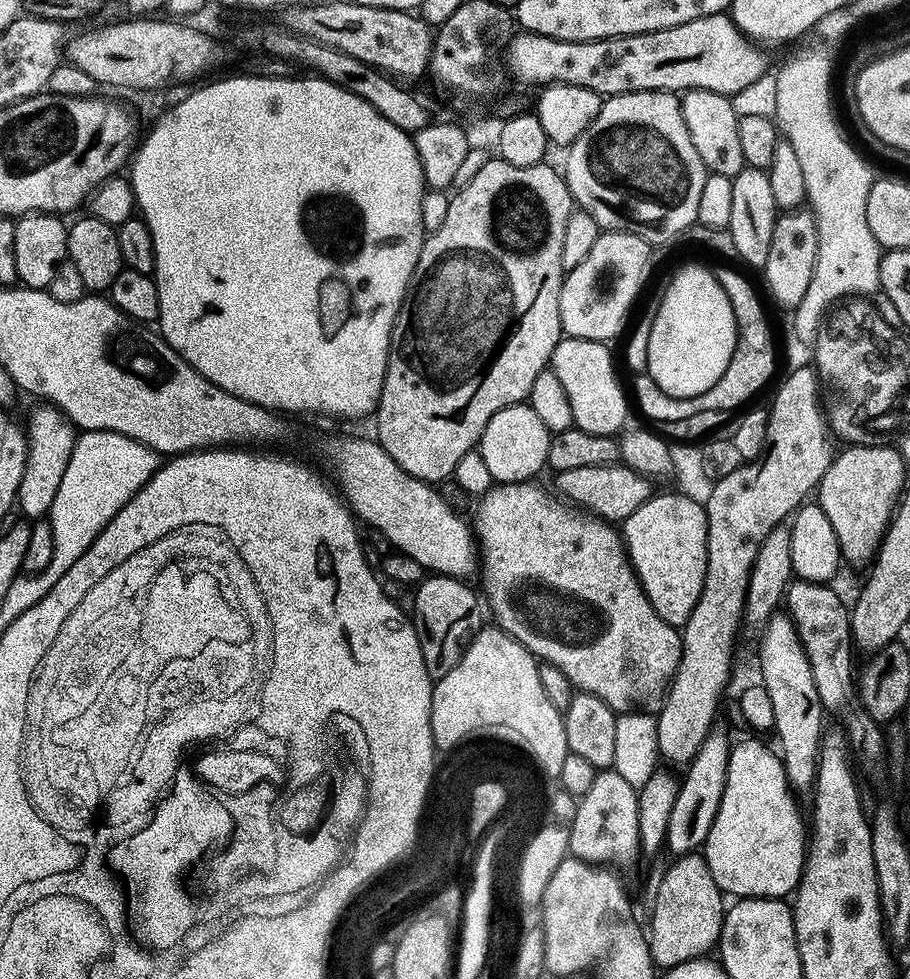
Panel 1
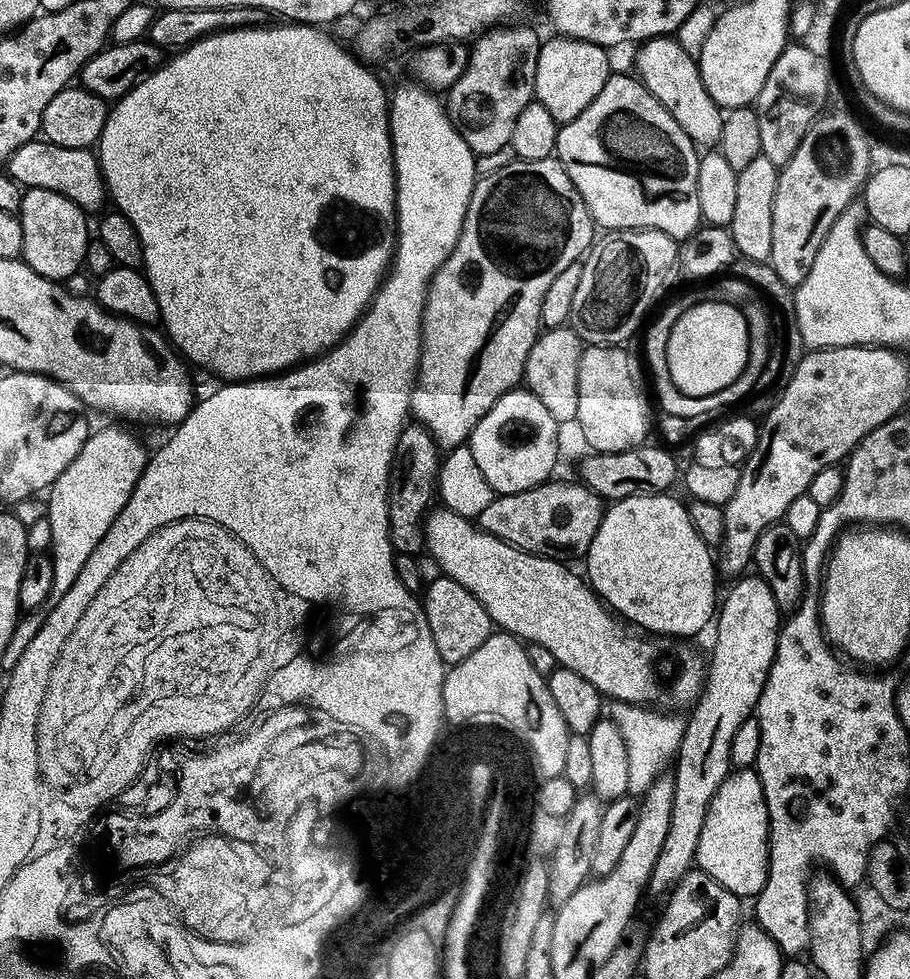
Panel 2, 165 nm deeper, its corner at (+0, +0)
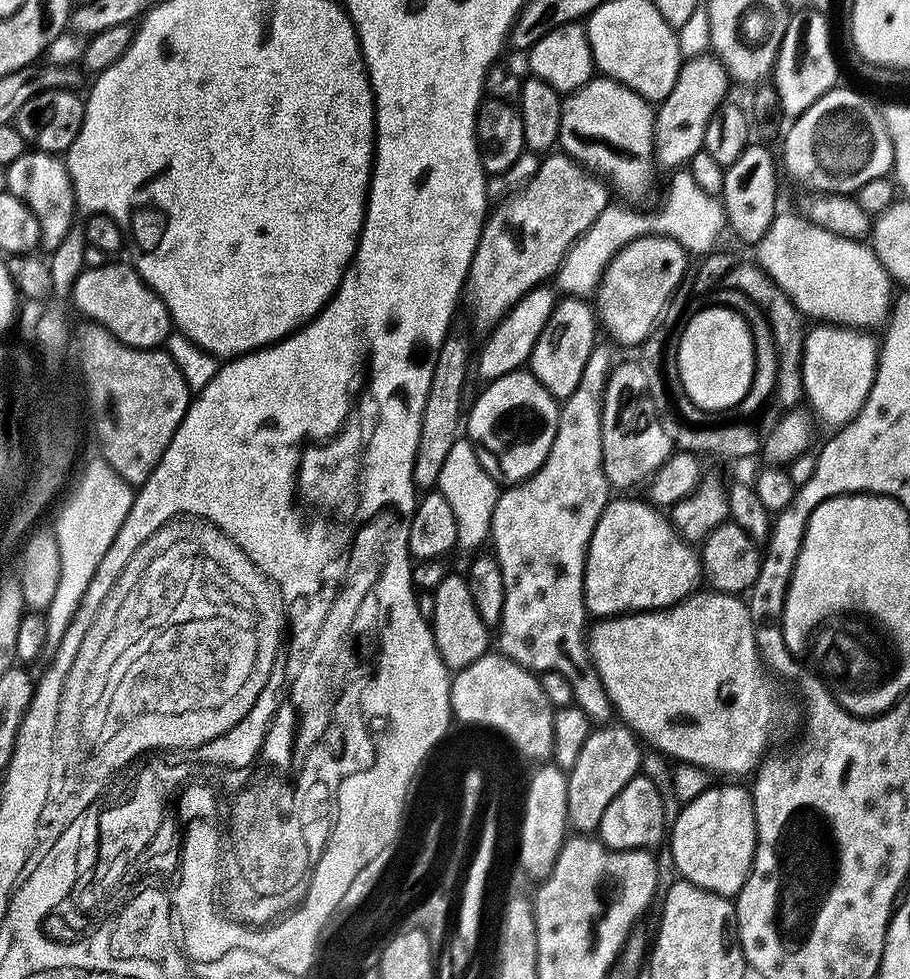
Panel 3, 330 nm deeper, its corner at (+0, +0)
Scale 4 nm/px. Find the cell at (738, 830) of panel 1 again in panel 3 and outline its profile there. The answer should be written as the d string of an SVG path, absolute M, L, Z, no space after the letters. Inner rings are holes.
M724 782L719 786L707 788L698 798L683 805L677 811L676 819L670 824L670 844L672 840L672 860L676 863L679 875L707 892L716 892L719 896L735 898L746 882L752 868L752 859L756 853L756 819L752 794L747 787L739 788L739 783Z

